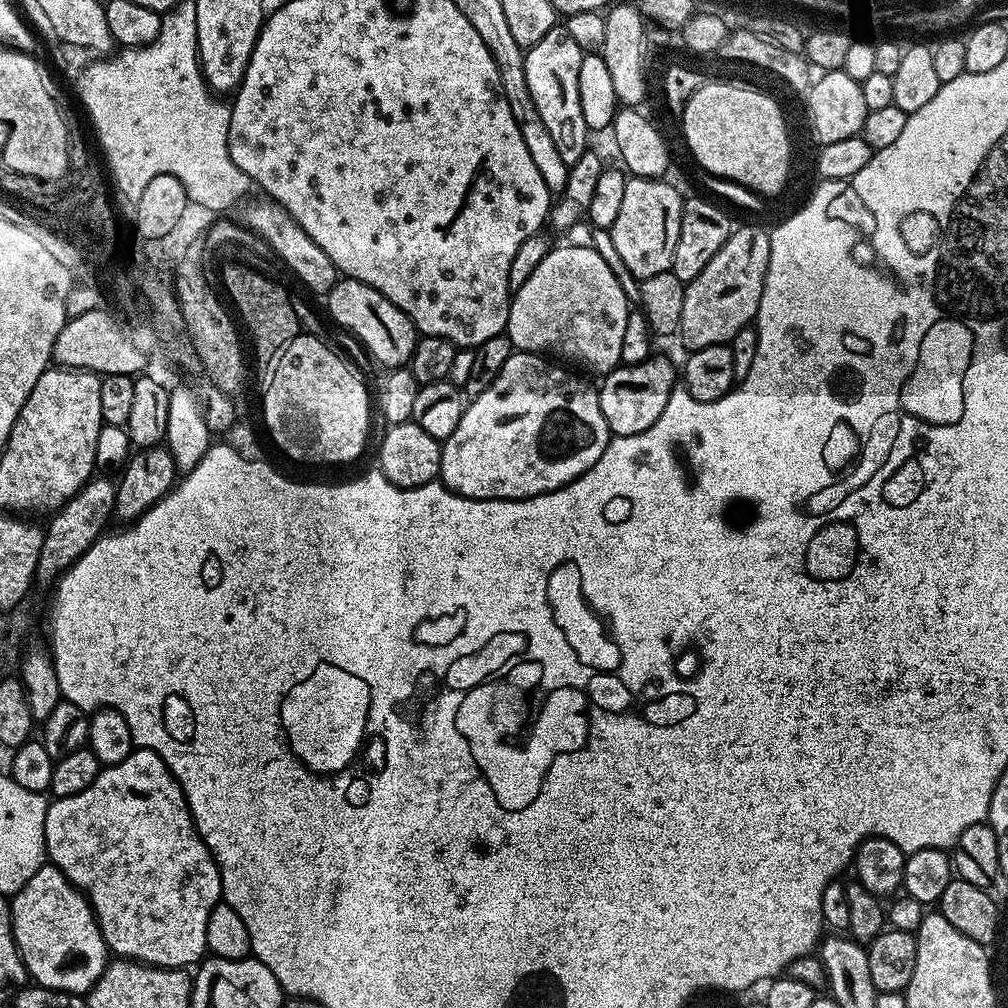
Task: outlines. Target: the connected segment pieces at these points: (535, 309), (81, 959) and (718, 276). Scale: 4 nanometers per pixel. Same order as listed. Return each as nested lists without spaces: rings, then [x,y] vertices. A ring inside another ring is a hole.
[[[572,244],[569,248],[553,247],[546,258],[538,262],[534,274],[530,274],[530,278],[526,278],[526,282],[515,289],[508,311],[506,335],[515,351],[543,354],[569,365],[585,364],[599,374],[607,374],[621,367],[622,334],[626,330],[629,311],[627,296],[610,266],[606,266],[606,258],[602,258],[602,254],[598,254],[591,246],[584,245],[583,248],[580,244]]]
[[[45,862],[38,874],[34,874],[34,878],[30,878],[30,882],[26,882],[26,886],[22,886],[22,890],[18,890],[15,896],[11,897],[10,907],[14,942],[18,946],[29,977],[42,988],[87,994],[108,967],[110,953],[102,938],[102,930],[98,926],[96,915],[93,914],[84,893],[78,891],[66,879],[62,870],[58,870],[50,862]]]
[[[748,224],[745,228],[737,227],[733,230],[722,250],[718,250],[718,254],[706,262],[702,274],[684,285],[686,299],[682,302],[682,322],[678,336],[684,339],[685,349],[728,344],[734,334],[738,334],[738,330],[749,327],[755,321],[756,311],[762,302],[762,290],[769,266],[769,229]]]

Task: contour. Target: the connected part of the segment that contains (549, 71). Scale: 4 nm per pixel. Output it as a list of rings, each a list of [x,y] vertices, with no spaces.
[[[557,26],[545,34],[524,54],[526,66],[526,86],[530,86],[530,98],[538,106],[538,114],[554,138],[554,146],[562,162],[574,165],[584,152],[588,151],[586,118],[582,118],[582,102],[578,102],[578,70],[582,67],[582,58],[586,55],[578,42],[570,38],[567,27]]]

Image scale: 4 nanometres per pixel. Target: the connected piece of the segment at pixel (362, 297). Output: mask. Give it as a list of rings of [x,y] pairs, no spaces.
[[[347,278],[337,279],[336,284],[330,289],[326,297],[328,303],[328,312],[345,328],[348,332],[353,332],[358,339],[364,343],[364,348],[377,360],[380,364],[385,364],[388,370],[400,369],[405,367],[412,359],[415,352],[418,333],[416,327],[412,324],[412,319],[402,310],[398,310],[398,306],[394,306],[394,302],[390,302],[378,290],[374,290],[369,284],[363,284],[357,280],[349,280]]]

